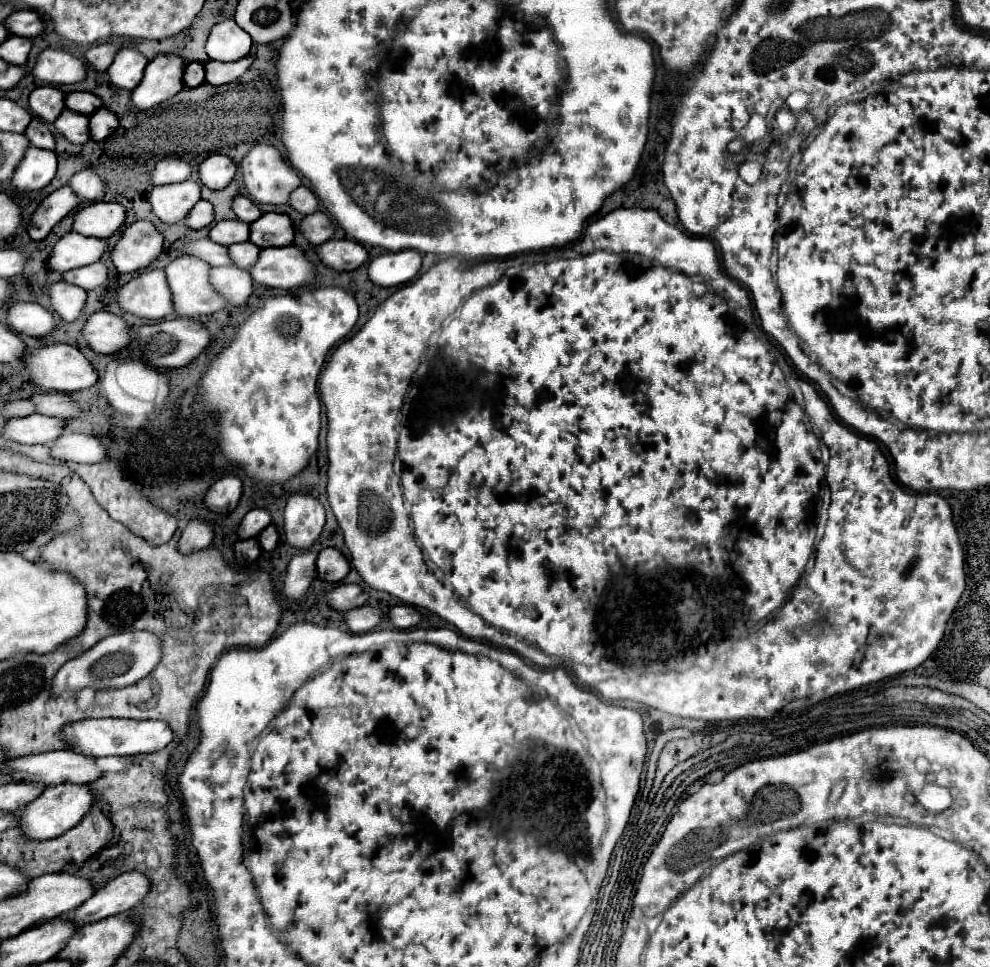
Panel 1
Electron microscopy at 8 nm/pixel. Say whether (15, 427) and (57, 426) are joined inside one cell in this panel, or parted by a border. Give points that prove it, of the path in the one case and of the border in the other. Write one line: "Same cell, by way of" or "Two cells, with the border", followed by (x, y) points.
Same cell, by way of (36, 424)

